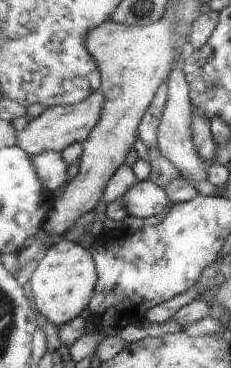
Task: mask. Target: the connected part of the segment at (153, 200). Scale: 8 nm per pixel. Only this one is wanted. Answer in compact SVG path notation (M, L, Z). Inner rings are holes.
M150 180L136 182L121 197L129 215L134 215L142 219L160 215L168 205L168 197L164 189Z

